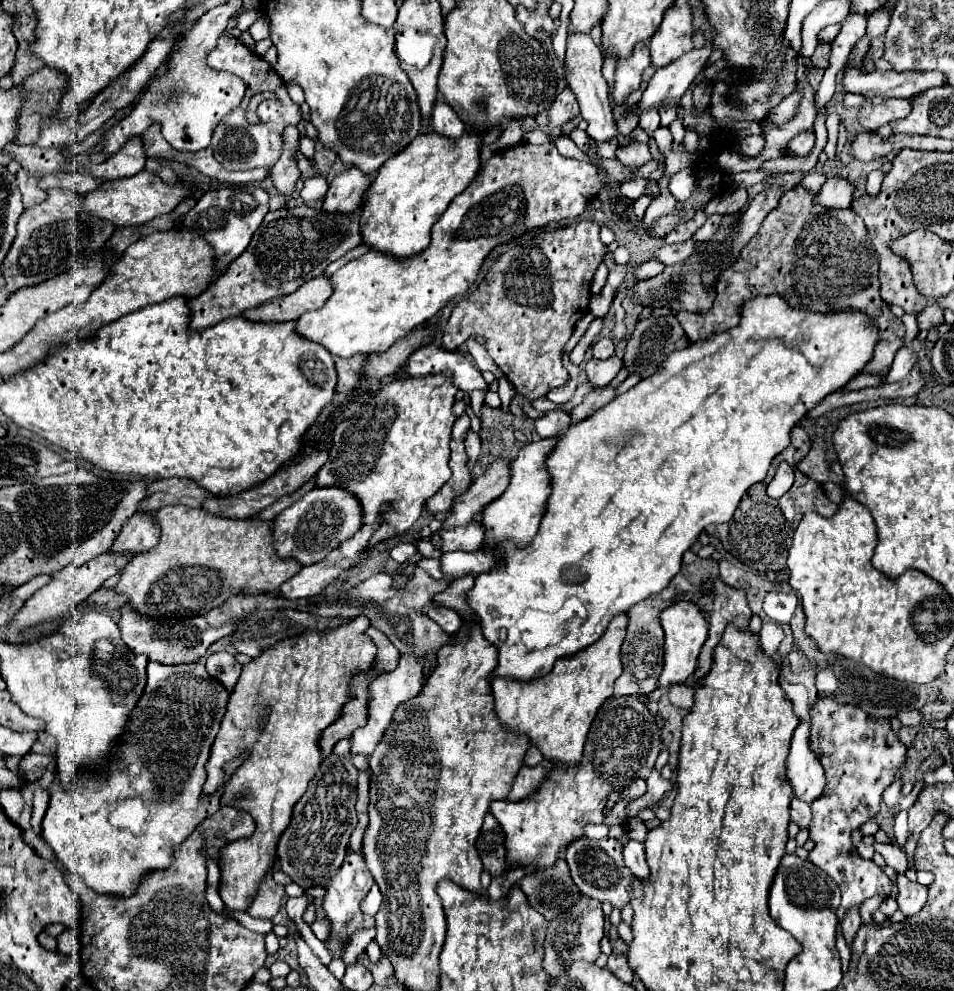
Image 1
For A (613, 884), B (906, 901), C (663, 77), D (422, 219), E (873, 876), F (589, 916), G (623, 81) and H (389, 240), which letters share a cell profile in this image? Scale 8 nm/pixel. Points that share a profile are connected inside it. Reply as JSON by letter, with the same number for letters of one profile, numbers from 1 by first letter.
{"A":1,"B":2,"C":3,"D":4,"E":5,"F":6,"G":7,"H":4}

